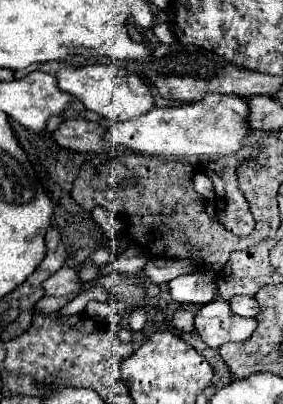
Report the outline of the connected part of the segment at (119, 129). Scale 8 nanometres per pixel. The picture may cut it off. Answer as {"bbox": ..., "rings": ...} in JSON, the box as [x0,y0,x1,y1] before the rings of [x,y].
{"bbox":[107,94,253,158],"rings":[[[209,94],[199,102],[153,108],[133,120],[119,122],[107,132],[107,140],[125,146],[131,152],[167,156],[167,158],[201,158],[201,156],[229,156],[243,148],[243,140],[253,132],[247,124],[247,98],[233,94]]]}

